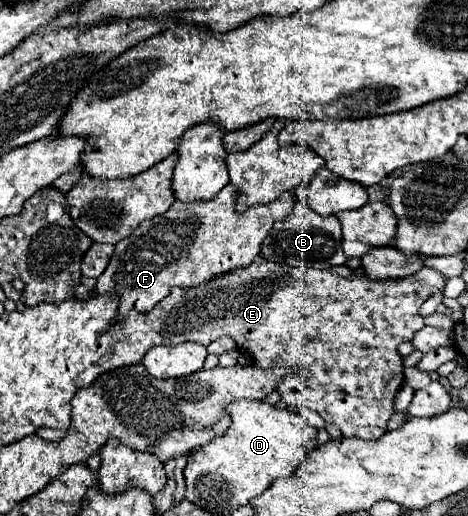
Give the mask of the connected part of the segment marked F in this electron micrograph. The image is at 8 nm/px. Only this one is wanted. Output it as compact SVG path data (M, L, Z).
M234 184L224 186L212 200L198 200L196 204L182 204L182 200L176 200L168 212L142 222L132 232L132 236L120 240L116 244L110 264L104 270L104 274L98 278L98 284L94 290L100 294L104 294L104 292L120 294L118 320L124 320L130 310L148 312L154 304L158 304L162 298L168 296L170 286L180 286L180 288L198 286L198 284L210 280L212 276L218 276L222 272L250 264L258 256L260 244L268 236L270 228L278 220L284 220L292 212L294 202L298 202L298 196L294 196L294 190L290 190L290 192L282 194L276 202L256 204L252 208L246 208L244 212L238 212L234 208Z

